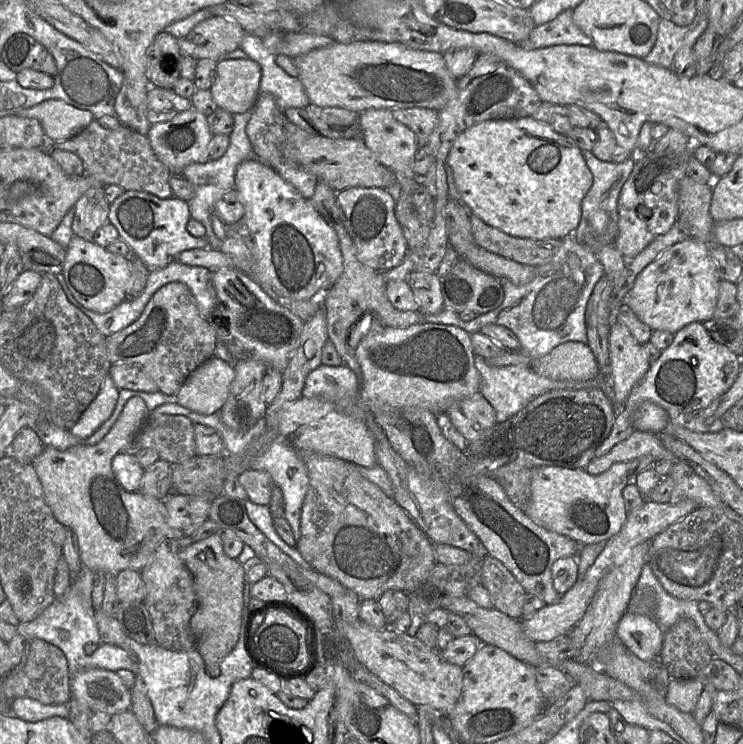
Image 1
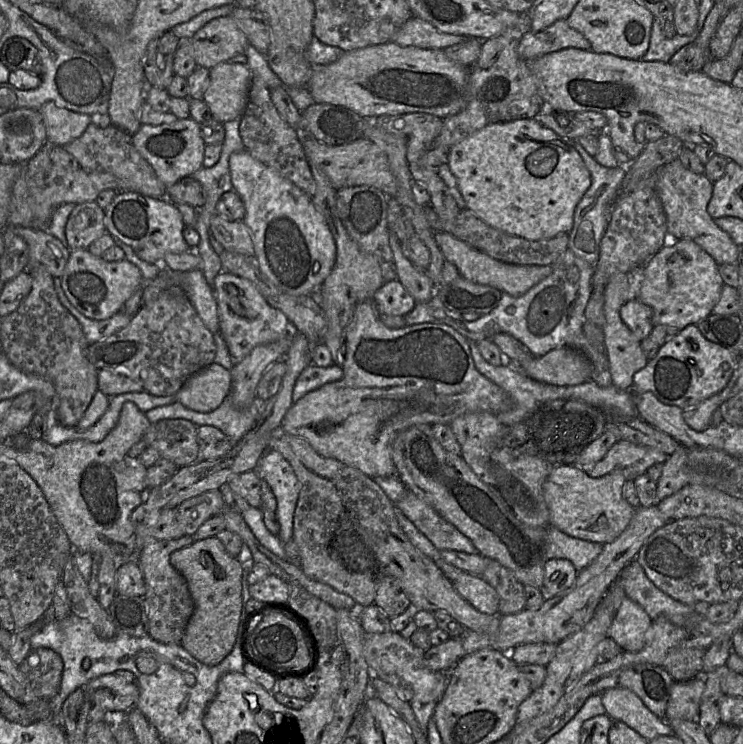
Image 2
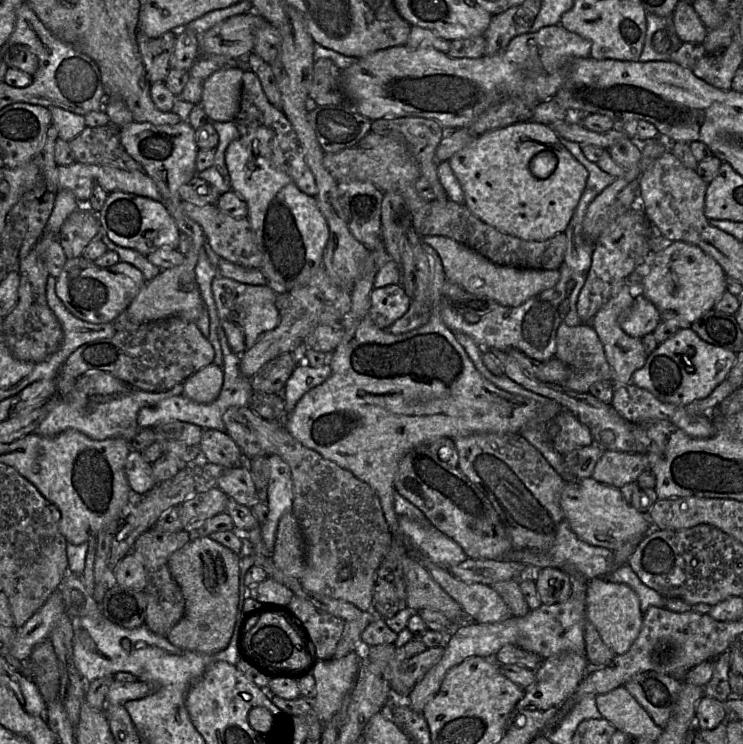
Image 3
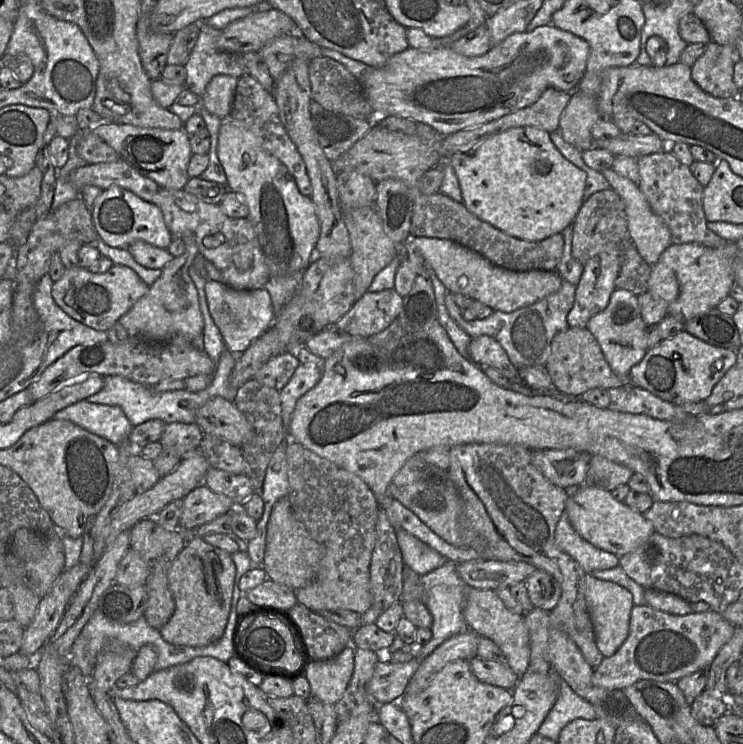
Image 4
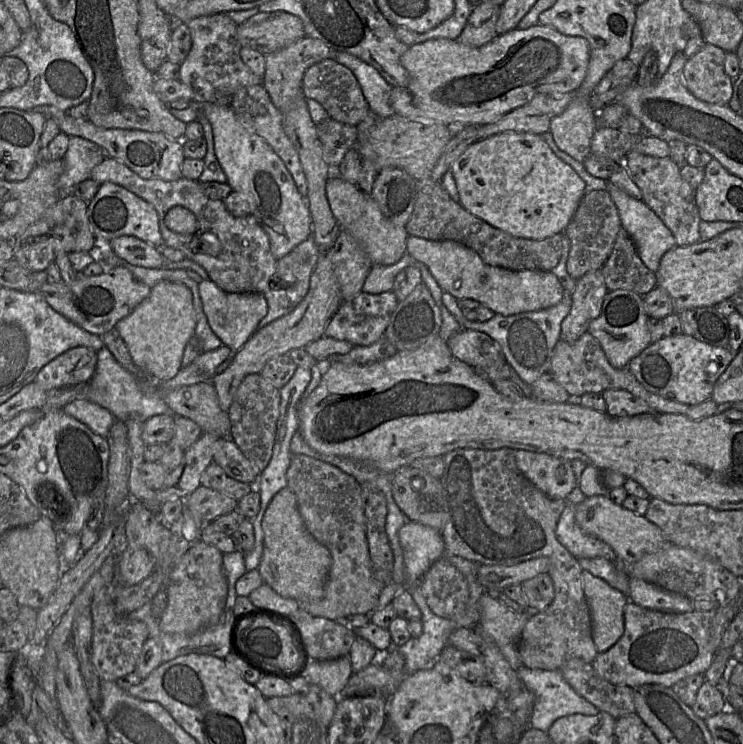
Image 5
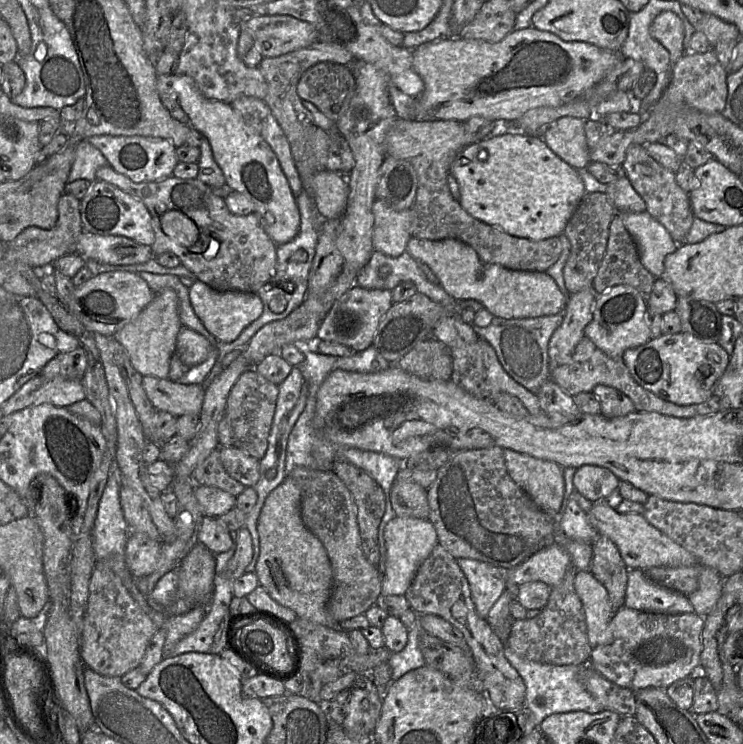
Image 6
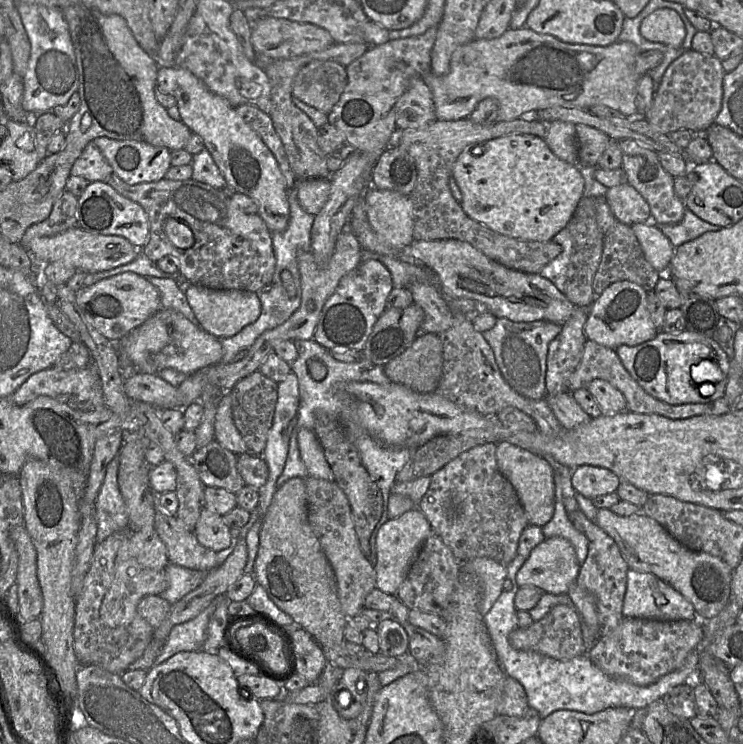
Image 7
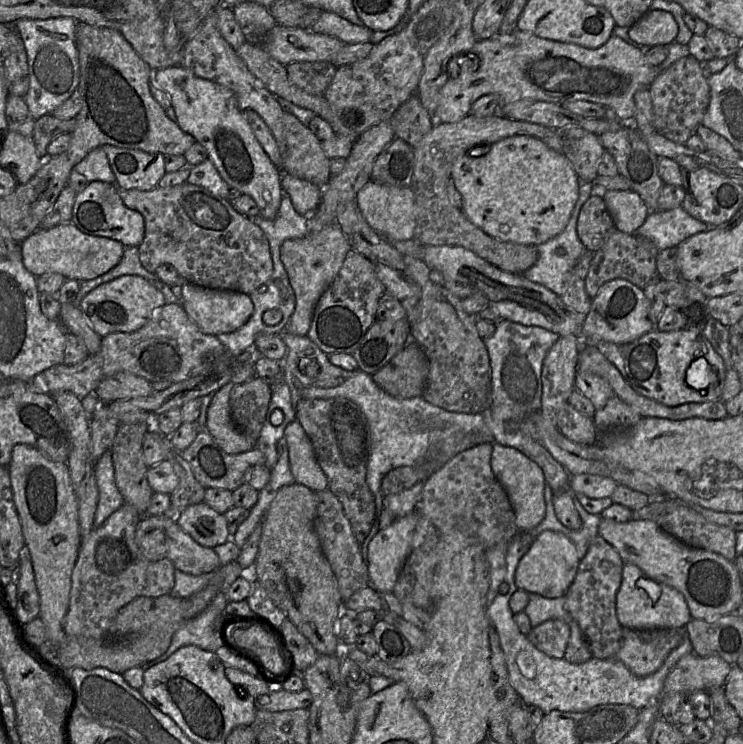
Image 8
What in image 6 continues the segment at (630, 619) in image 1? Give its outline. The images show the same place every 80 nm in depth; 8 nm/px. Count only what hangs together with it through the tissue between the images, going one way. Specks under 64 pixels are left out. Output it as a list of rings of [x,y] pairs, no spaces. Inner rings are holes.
[[[577,570],[574,588],[581,599],[590,645],[593,647],[611,643],[613,635],[610,622],[615,615],[605,586],[588,570]]]

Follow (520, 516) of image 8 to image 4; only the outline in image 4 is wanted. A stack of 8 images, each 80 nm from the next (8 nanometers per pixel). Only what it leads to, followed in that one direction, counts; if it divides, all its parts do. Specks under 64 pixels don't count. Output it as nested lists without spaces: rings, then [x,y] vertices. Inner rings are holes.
[[[573,449],[532,451],[531,460],[541,474],[554,485],[566,489],[583,485],[592,456]]]

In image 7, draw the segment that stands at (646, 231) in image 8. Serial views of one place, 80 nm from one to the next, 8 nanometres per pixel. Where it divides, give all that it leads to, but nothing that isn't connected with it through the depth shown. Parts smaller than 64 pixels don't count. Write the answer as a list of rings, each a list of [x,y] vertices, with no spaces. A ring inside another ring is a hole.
[[[685,209],[683,219],[677,224],[657,225],[661,232],[669,239],[674,248],[691,241],[706,232],[721,229],[717,225],[705,222]]]

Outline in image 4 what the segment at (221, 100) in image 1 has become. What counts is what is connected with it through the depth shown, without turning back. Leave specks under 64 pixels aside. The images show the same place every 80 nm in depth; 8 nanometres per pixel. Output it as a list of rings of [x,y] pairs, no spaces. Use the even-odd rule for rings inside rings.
[[[216,75],[208,83],[201,106],[220,119],[229,119],[239,78]]]

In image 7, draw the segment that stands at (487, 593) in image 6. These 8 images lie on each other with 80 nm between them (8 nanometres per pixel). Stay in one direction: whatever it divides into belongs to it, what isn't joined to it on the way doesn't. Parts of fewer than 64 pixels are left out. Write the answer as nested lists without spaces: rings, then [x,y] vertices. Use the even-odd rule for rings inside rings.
[[[477,557],[462,562],[464,569],[473,572],[482,585],[480,612],[484,616],[503,591],[503,582],[507,578],[506,566],[487,557]]]

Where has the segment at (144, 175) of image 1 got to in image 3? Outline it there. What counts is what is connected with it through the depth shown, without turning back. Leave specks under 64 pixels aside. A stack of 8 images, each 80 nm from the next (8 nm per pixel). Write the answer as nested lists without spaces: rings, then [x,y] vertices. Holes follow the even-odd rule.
[[[113,124],[86,127],[69,141],[69,146],[75,162],[144,172],[143,167],[127,153],[121,144],[120,128]]]

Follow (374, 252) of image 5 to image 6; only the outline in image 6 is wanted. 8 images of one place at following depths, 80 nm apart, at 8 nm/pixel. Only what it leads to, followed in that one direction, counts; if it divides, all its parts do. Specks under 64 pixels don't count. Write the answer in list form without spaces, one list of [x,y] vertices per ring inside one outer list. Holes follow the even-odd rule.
[[[320,171],[313,177],[312,195],[318,211],[326,219],[341,218],[348,203],[347,178],[340,172]],[[376,198],[372,205],[372,213],[374,249],[391,257],[400,256],[406,251],[408,241],[412,237],[412,210],[395,210]]]

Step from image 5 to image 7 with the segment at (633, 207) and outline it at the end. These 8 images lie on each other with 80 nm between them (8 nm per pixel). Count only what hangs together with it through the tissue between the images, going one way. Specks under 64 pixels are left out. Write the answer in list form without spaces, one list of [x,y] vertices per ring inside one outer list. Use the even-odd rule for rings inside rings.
[[[653,222],[630,226],[647,262],[661,275],[666,275],[675,248]]]

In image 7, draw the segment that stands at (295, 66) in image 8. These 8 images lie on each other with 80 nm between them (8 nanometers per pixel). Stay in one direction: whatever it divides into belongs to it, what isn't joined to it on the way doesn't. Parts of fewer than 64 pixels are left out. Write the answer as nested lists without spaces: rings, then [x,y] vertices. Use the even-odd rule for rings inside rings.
[[[314,60],[297,73],[292,95],[328,114],[347,85],[346,67],[331,60]]]

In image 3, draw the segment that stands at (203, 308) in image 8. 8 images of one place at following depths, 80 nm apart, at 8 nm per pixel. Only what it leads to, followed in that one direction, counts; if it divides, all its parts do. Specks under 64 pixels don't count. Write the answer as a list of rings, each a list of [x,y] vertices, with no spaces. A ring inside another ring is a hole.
[[[217,275],[212,282],[221,326],[233,353],[241,356],[254,346],[260,335],[279,324],[279,310],[275,305],[276,293],[270,285],[249,285]]]

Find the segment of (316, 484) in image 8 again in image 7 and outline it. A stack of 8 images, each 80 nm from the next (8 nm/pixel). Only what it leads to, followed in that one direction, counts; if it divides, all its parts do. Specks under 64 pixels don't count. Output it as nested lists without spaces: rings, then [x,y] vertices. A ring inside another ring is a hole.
[[[305,428],[300,429],[297,441],[300,456],[306,466],[308,476],[332,481],[332,470],[314,432]]]

